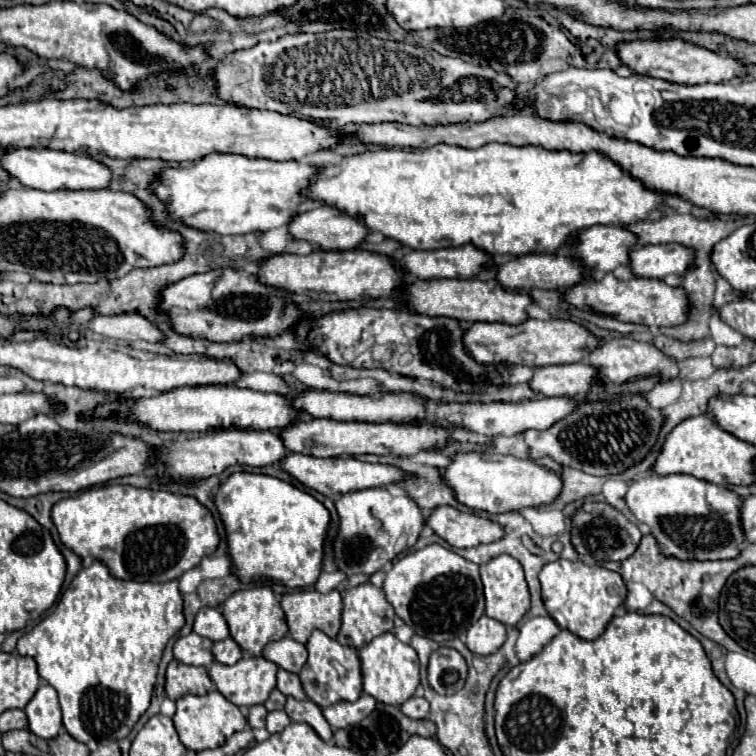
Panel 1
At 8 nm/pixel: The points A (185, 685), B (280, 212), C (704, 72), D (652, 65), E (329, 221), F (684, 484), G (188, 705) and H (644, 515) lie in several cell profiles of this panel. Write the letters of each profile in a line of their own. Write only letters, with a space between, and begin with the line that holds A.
A
B
C D
E
F H
G

